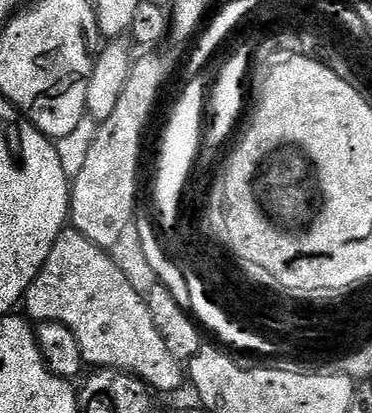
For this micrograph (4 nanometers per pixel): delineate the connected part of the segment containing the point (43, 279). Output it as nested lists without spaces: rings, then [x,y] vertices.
[[[72,227],[62,230],[52,247],[52,255],[48,255],[40,275],[36,275],[32,287],[28,287],[24,298],[24,313],[34,323],[64,323],[76,335],[87,366],[121,369],[132,373],[142,378],[151,390],[159,394],[176,392],[182,381],[184,385],[183,362],[178,361],[176,355],[172,355],[168,343],[164,341],[156,323],[153,322],[149,300],[132,287],[124,271],[107,250],[101,249],[92,239],[88,239]]]

